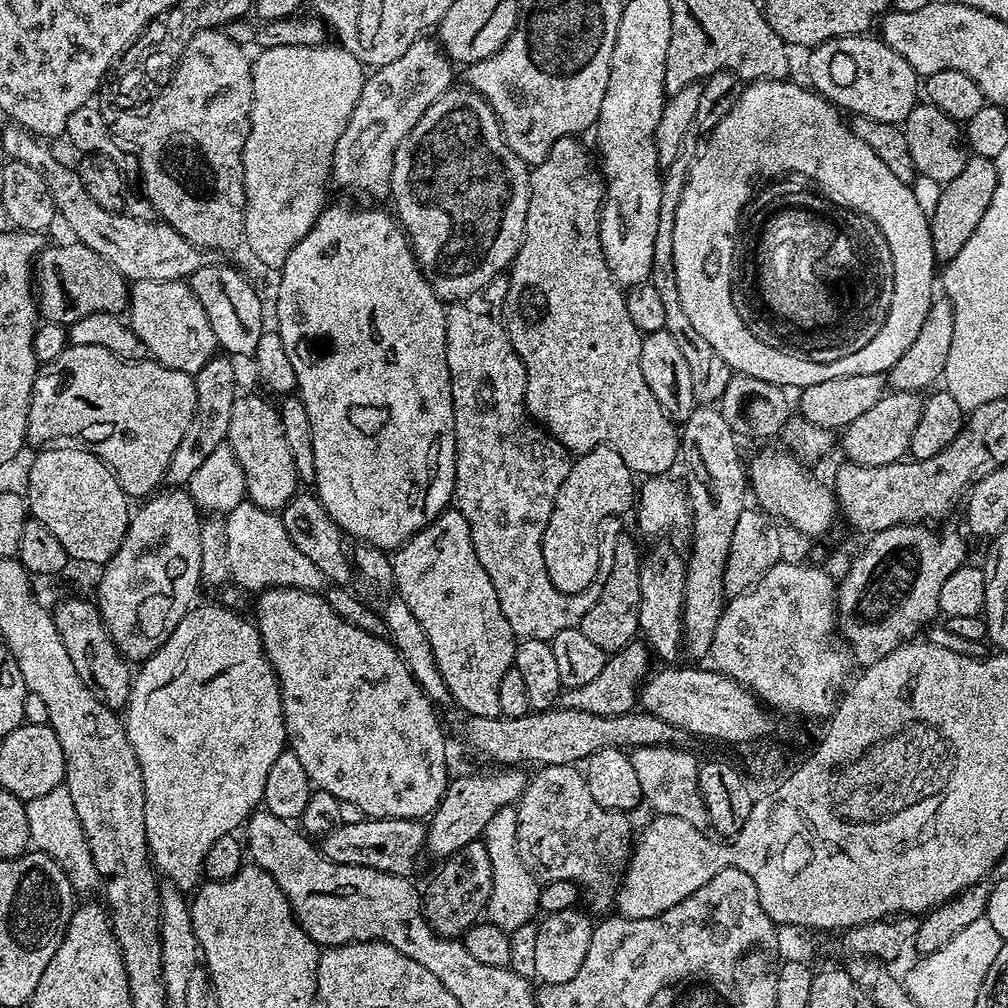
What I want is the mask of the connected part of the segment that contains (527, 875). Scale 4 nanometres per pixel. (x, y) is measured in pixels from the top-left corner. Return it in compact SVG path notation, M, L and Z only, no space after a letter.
M509 806L498 810L498 814L494 814L490 822L486 822L486 830L482 837L492 867L492 893L486 907L486 916L491 923L509 934L515 933L515 928L522 927L535 914L536 907L540 904L541 885L516 853L517 834L518 814L515 807Z

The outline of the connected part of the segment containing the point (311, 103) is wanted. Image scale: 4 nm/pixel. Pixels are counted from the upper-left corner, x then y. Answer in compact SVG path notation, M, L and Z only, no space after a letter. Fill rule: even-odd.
M324 44L310 46L274 46L265 47L260 57L252 60L252 125L250 134L246 138L244 147L244 240L246 248L253 252L268 268L279 270L284 267L286 258L290 258L290 250L310 234L314 222L320 217L320 213L326 207L324 200L324 187L330 184L330 173L332 171L332 155L338 146L338 138L342 138L342 130L354 112L354 106L358 102L358 94L362 94L362 86L366 79L366 66L354 58L344 48L333 46L328 48Z

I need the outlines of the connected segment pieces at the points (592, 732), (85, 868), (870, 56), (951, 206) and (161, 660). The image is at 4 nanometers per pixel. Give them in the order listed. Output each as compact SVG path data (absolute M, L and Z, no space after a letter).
M561 706L546 712L529 711L527 716L468 716L460 732L464 740L476 752L497 760L500 766L543 766L545 764L579 765L587 761L598 750L618 748L635 750L646 746L671 746L684 748L686 734L670 722L662 722L654 714L643 710L631 710L620 716L603 716L586 713L584 710L568 709Z
M61 786L50 790L50 794L42 794L42 798L27 801L24 809L26 822L30 826L31 847L47 854L68 875L68 880L77 893L86 891L91 884L95 885L98 880L96 867L68 789Z
M872 34L834 38L816 45L807 56L808 76L812 79L811 87L845 113L852 116L865 116L878 122L903 125L917 106L918 77L915 70L910 66L910 62L906 62L906 58L902 58L902 54L898 54L882 38L876 37L875 40Z
M969 155L964 161L962 174L939 189L940 197L930 208L932 245L937 261L952 260L962 246L970 242L970 234L978 230L978 222L982 222L982 214L986 214L986 206L990 206L990 198L994 198L994 186L998 186L995 159Z
M215 606L216 608L193 607L174 626L174 634L166 638L160 649L139 665L132 681L132 692L128 696L126 713L123 717L124 729L128 731L130 746L134 750L134 758L138 758L138 766L142 770L142 786L146 794L146 842L151 863L158 869L159 875L165 881L171 882L188 894L201 883L204 871L204 859L210 854L210 846L218 842L218 838L233 835L236 827L243 825L253 812L261 807L266 778L270 775L270 766L274 766L274 758L286 750L288 735L284 729L284 715L282 714L282 698L280 697L280 684L276 681L276 671L268 661L264 647L260 641L260 632L255 623L243 620L231 608Z

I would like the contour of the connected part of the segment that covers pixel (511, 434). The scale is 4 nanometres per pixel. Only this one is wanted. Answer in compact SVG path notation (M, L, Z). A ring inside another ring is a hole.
M495 276L482 290L474 290L465 300L453 300L447 305L446 318L446 366L450 370L452 405L454 406L454 430L456 431L456 491L455 507L466 518L478 554L482 570L490 574L494 582L494 594L498 594L498 606L510 622L510 630L520 640L551 641L554 634L575 628L582 614L598 602L599 587L584 592L566 594L550 582L546 574L546 562L542 558L542 538L548 519L556 503L556 495L572 469L573 457L568 449L553 438L541 425L528 415L524 404L526 394L526 366L514 350L504 325L504 307L508 293L508 277ZM484 380L492 391L485 408L480 408L480 391Z

